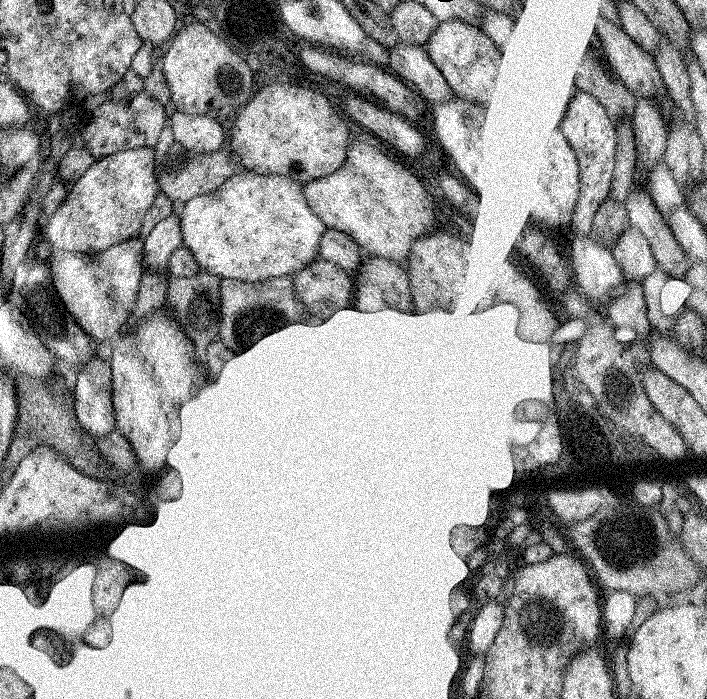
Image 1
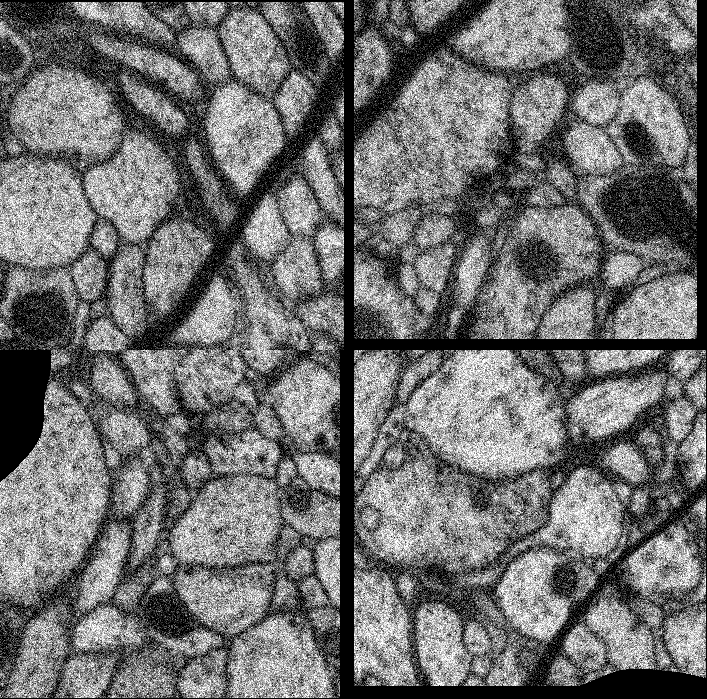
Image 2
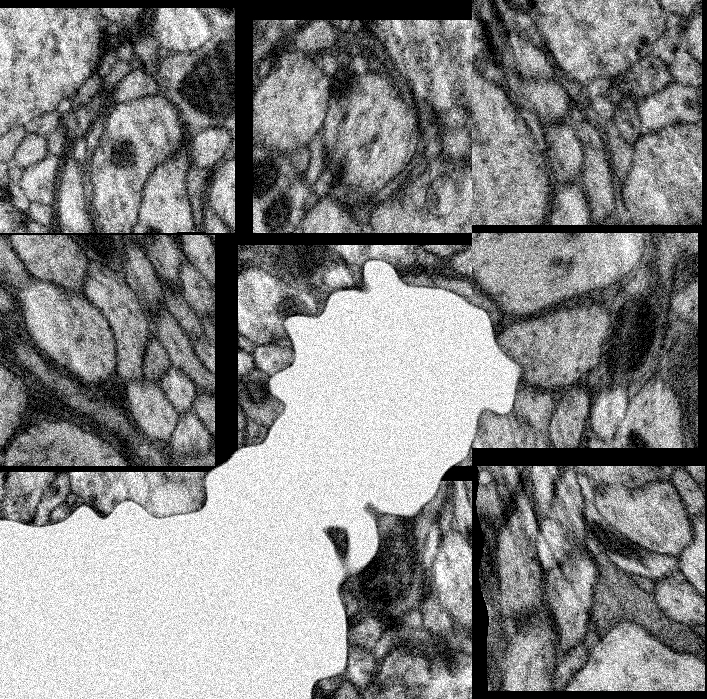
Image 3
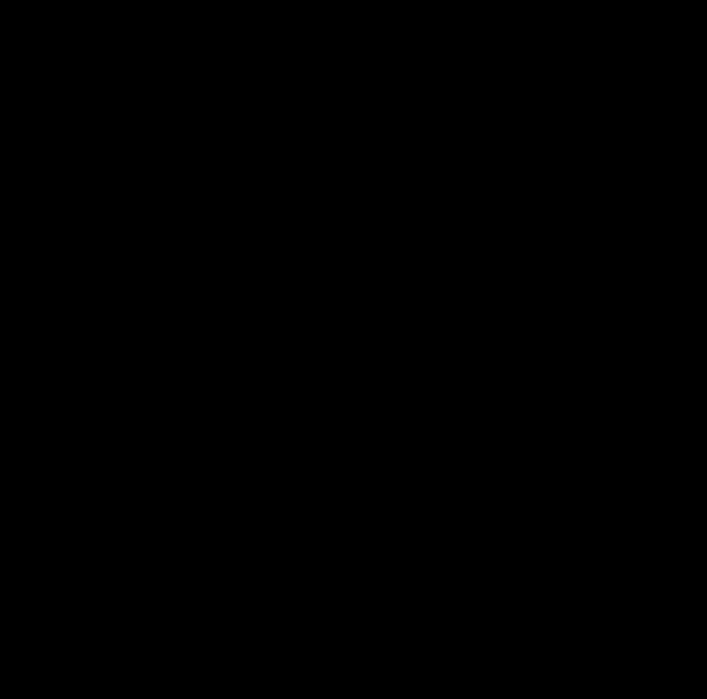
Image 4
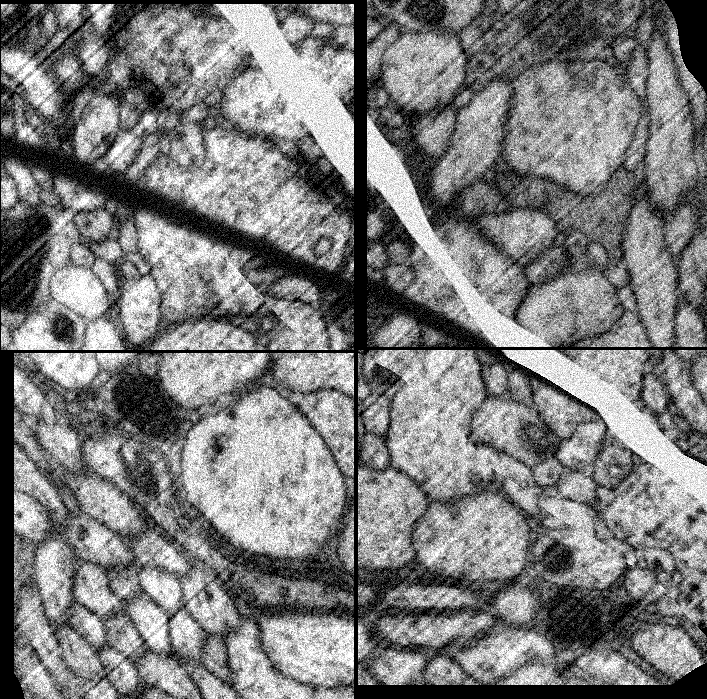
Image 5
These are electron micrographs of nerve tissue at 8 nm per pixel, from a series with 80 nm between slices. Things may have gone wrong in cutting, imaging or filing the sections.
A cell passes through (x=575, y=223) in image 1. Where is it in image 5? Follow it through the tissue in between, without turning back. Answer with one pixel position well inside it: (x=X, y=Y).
(x=252, y=676)

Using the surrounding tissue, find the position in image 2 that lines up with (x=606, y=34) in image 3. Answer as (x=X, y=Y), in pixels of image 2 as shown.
(x=187, y=367)

